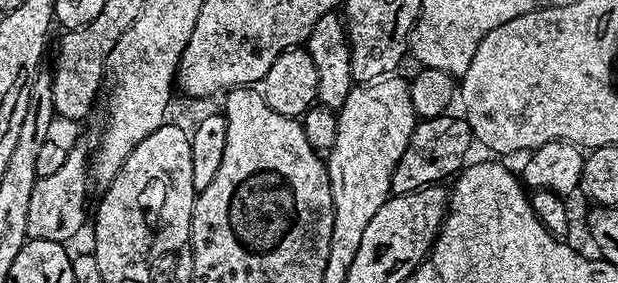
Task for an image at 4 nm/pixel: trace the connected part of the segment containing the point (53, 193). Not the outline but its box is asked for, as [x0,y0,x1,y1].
[27,146,91,243]

